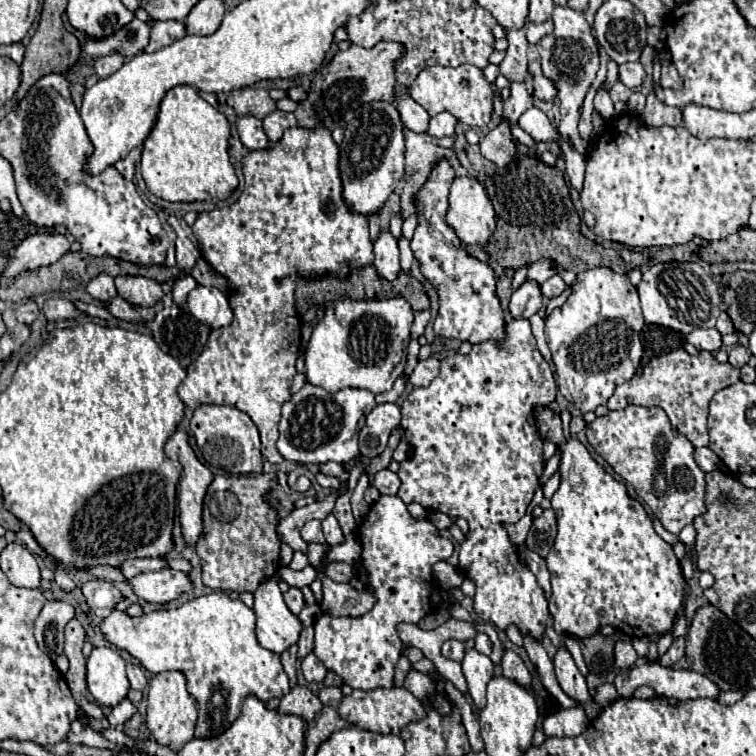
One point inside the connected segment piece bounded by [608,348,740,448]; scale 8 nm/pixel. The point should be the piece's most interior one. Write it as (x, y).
(683, 385)

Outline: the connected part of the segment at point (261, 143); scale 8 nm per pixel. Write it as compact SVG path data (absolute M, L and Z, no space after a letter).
M254 116L238 118L236 128L238 128L238 134L240 134L242 144L248 150L266 150L266 148L270 148L270 140L264 134L262 122L258 118L254 118Z

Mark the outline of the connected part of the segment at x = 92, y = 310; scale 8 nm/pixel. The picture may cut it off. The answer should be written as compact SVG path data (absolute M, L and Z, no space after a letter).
M76 302L76 308L78 310L84 310L88 316L92 316L92 318L102 318L102 320L110 320L112 319L112 314L102 306L90 306L90 304L82 304L82 302Z

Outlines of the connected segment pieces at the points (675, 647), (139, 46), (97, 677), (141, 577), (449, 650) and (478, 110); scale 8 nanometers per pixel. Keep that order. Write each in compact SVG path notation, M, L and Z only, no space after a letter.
M678 638L678 640L672 642L672 646L668 648L668 652L660 658L660 664L662 664L664 668L670 668L670 666L674 666L682 656L684 656L684 638Z
M134 18L130 24L126 24L116 34L110 34L106 38L94 40L90 36L84 36L82 48L92 58L100 58L100 56L114 54L114 52L126 58L132 58L144 50L144 46L148 44L148 36L150 36L150 26Z
M94 648L88 658L88 690L100 706L120 704L128 690L126 664L114 648Z
M166 568L162 572L138 574L130 580L130 586L134 588L136 596L140 596L152 604L168 604L194 588L188 574L176 572L170 568Z
M446 640L442 644L442 656L450 658L450 660L456 660L456 662L462 662L462 656L464 656L464 644L460 640Z
M462 64L456 68L446 68L446 66L430 66L424 68L416 80L412 82L412 86L408 88L408 94L420 104L424 106L424 110L430 116L436 116L440 112L450 112L452 116L456 116L460 122L468 124L468 126L486 126L492 118L492 100L494 100L494 90L492 84L484 78L484 72L472 64Z

